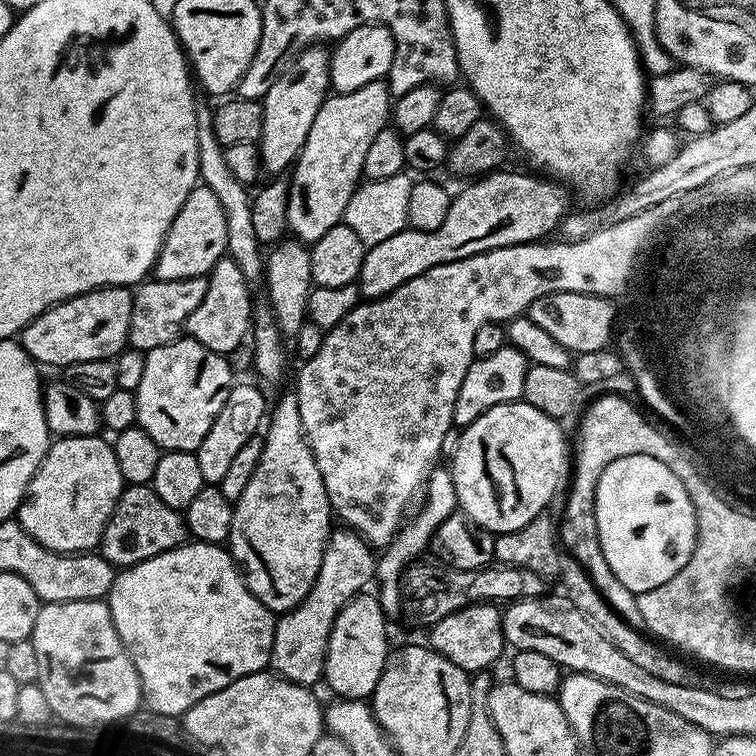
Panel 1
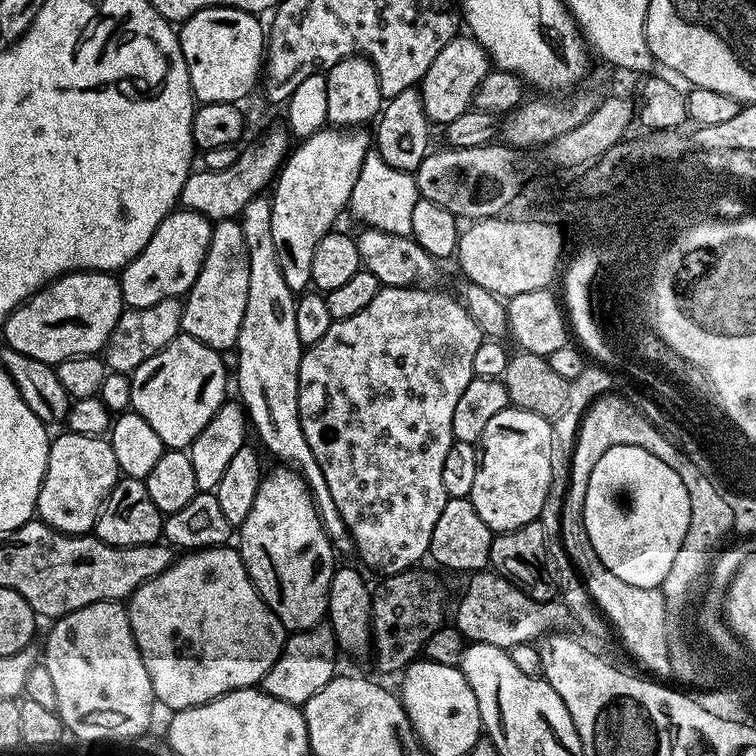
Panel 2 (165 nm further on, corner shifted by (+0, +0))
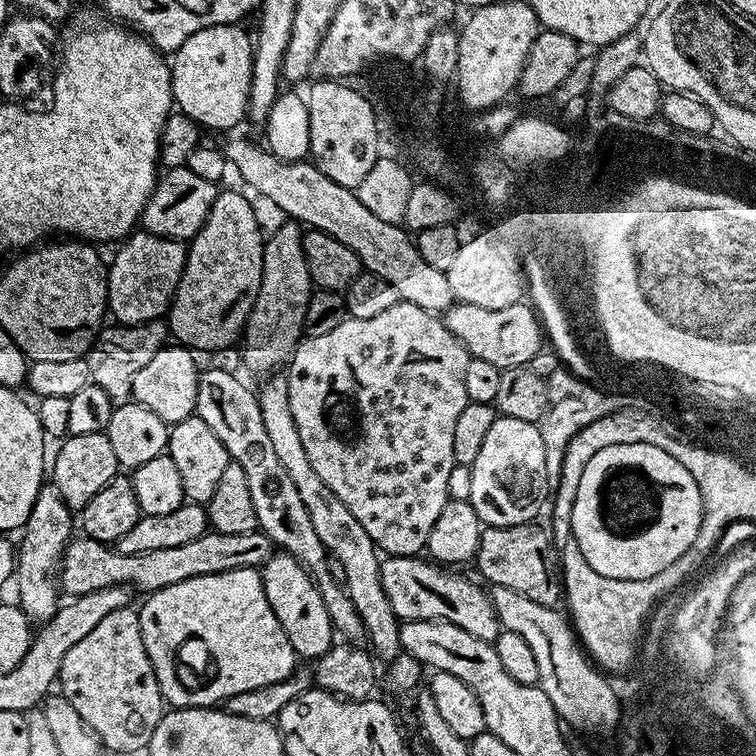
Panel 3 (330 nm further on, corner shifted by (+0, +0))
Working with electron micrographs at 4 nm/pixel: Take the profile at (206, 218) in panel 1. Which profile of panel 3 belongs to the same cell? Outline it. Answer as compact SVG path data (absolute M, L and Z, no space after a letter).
M136 230L119 245L108 269L108 312L117 325L149 324L167 313L184 273L188 250L183 240Z

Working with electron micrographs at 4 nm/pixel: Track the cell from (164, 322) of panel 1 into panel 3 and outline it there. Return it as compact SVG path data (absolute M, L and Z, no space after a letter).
M163 319L151 320L149 324L111 327L105 327L97 336L86 359L90 366L92 383L102 386L102 390L106 390L106 394L110 394L114 402L124 402L132 395L134 374L138 374L138 370L142 370L142 366L149 364L150 358L154 358L154 354L158 354L158 350L165 347L169 330Z

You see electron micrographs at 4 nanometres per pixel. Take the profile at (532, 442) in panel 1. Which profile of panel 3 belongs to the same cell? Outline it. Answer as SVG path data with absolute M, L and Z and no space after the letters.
M497 415L494 426L482 441L482 450L470 466L472 477L468 480L466 498L474 506L481 522L488 526L514 526L527 524L537 519L540 507L550 500L550 485L546 474L546 450L542 447L542 434L537 425L521 422L518 418L506 418Z

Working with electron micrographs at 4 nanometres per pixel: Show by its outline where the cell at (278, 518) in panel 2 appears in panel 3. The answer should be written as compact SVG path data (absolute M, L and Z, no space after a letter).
M283 550L277 551L264 563L262 575L270 610L274 610L278 622L282 622L282 630L286 630L286 638L290 638L290 646L294 646L297 657L304 659L305 656L308 662L315 662L319 656L326 654L326 650L333 648L334 629L330 614L326 614L326 602L322 602L322 594L318 594L318 586L313 582L312 575Z

